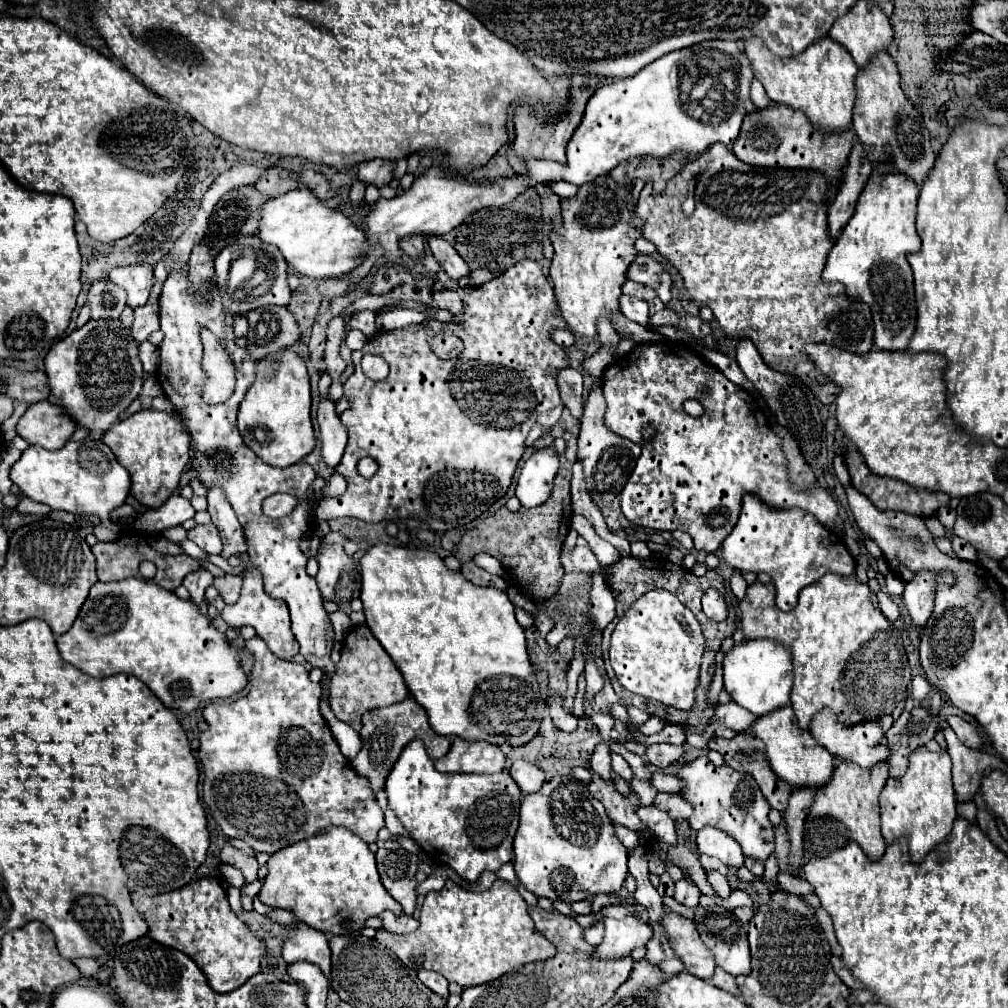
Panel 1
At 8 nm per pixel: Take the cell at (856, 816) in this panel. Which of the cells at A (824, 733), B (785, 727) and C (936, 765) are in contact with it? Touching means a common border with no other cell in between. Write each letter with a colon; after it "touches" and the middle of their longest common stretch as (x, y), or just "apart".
A: touches (860, 765)
B: touches (831, 776)
C: touches (879, 813)

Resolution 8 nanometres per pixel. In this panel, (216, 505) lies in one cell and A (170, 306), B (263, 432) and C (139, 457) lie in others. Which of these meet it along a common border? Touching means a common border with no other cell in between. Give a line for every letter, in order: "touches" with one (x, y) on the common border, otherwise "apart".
A: touches (234, 512)
B: apart
C: apart

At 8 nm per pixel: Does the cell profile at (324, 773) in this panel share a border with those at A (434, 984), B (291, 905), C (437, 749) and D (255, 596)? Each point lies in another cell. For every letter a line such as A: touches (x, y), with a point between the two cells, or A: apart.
A: apart
B: touches (320, 831)
C: touches (362, 776)
D: touches (271, 650)

